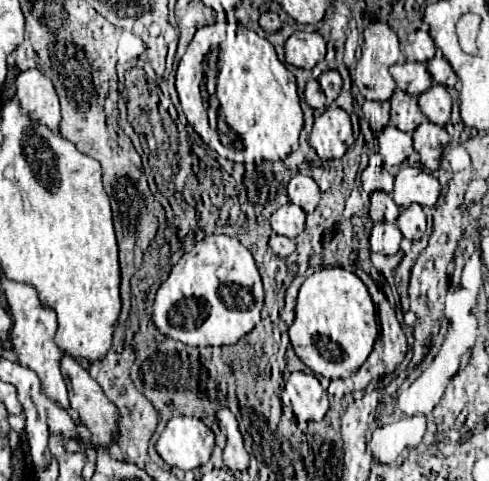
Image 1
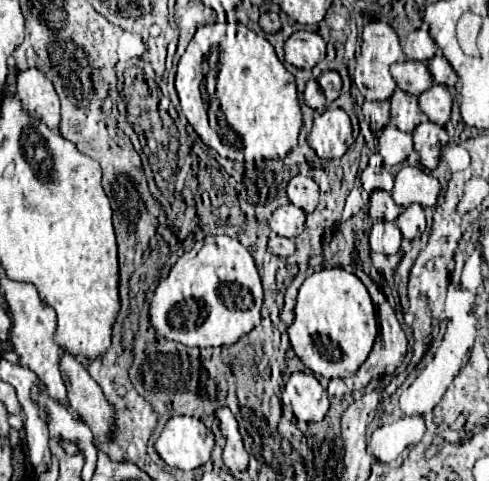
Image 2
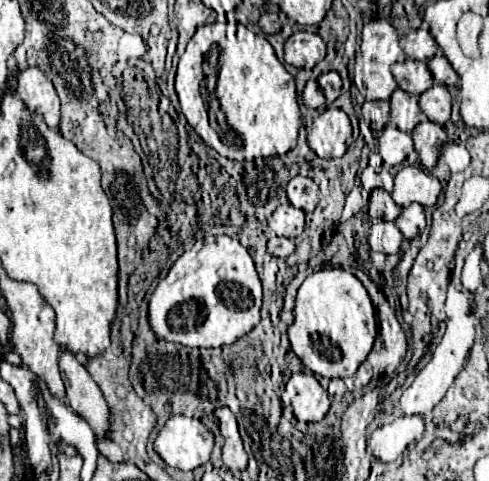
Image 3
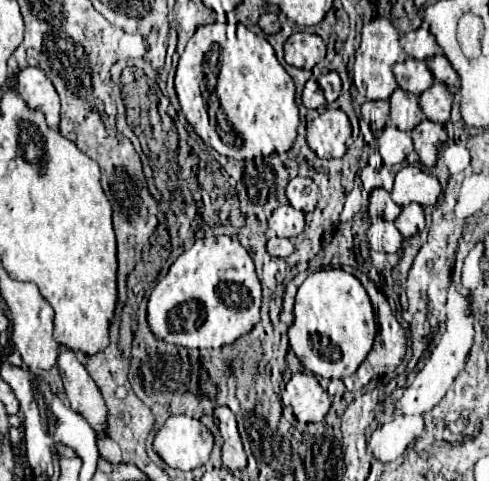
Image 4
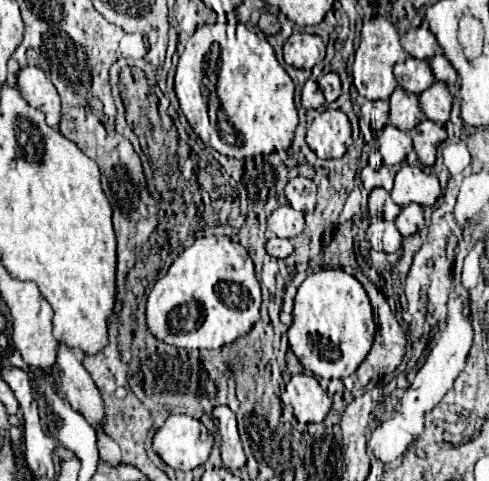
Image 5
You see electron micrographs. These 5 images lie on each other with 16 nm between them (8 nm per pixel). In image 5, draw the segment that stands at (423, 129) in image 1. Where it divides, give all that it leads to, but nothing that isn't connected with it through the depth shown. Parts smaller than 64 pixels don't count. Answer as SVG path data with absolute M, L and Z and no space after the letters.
M422 120L416 128L412 128L410 138L414 142L414 150L418 154L418 160L424 166L432 166L436 160L436 148L440 146L440 142L446 138L444 128L438 122L432 120Z

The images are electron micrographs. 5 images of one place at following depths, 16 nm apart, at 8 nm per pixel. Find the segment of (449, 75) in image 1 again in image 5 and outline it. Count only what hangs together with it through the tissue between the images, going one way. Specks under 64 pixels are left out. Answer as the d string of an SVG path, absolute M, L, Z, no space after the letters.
M436 54L432 60L430 60L430 68L436 76L436 80L440 82L446 82L446 84L454 84L458 80L458 72L452 68L452 64L448 62L448 58L444 54Z

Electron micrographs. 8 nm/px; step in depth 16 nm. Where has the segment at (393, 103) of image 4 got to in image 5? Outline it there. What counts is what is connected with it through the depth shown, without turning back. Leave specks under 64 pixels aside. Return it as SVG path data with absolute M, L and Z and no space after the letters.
M396 88L390 96L390 124L408 132L422 118L422 110L418 106L418 96L408 94L404 88Z

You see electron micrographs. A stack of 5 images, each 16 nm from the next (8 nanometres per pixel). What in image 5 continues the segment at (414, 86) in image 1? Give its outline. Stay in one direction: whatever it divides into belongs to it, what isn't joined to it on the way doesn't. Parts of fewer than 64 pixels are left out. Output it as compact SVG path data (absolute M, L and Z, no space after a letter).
M406 58L406 62L394 66L394 76L398 84L412 92L412 94L422 94L428 86L436 82L428 60L416 60L416 58Z

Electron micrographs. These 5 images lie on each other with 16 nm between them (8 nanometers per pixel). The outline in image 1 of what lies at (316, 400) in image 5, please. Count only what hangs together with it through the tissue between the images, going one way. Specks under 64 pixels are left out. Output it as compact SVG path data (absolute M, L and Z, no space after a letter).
M294 372L280 394L282 404L292 408L300 422L322 420L328 412L328 396L314 374Z

